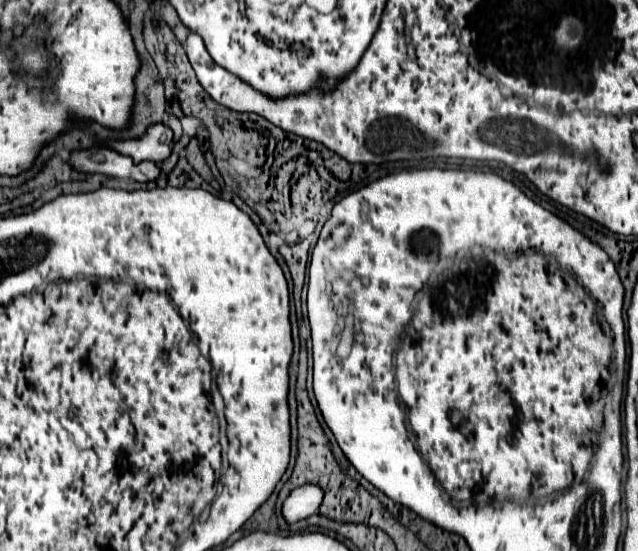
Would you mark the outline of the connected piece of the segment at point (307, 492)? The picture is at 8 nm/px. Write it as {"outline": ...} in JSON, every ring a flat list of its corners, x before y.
{"outline":[[303,485,291,491,283,505,283,517,287,523,295,523,299,519,305,519,319,511,319,505,323,501,323,489,319,485]]}

